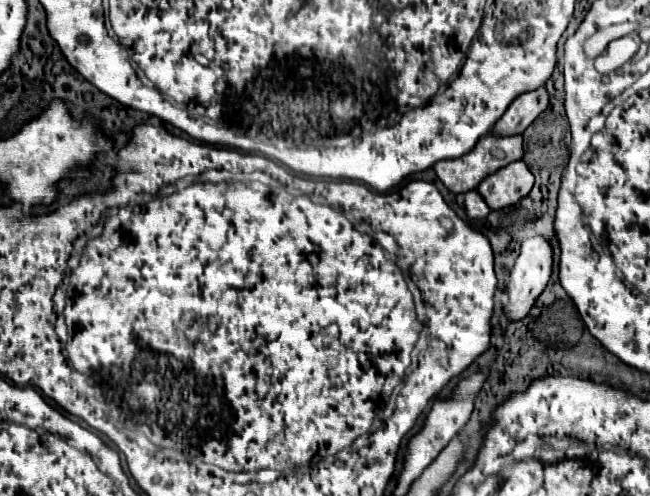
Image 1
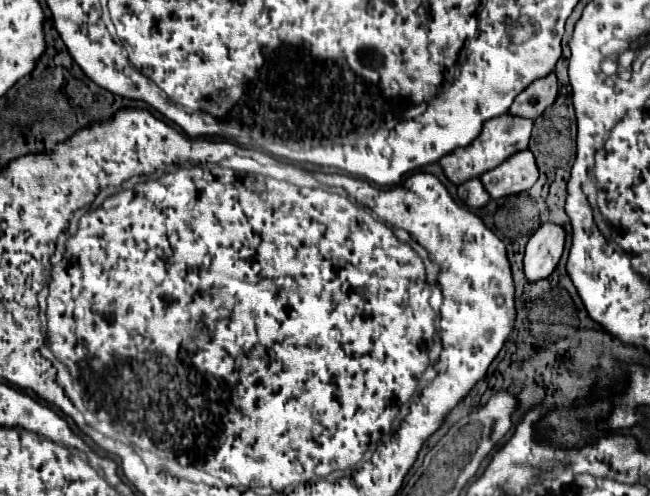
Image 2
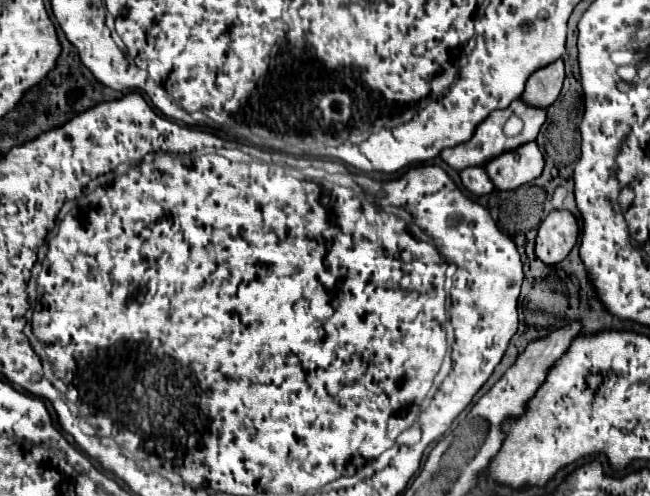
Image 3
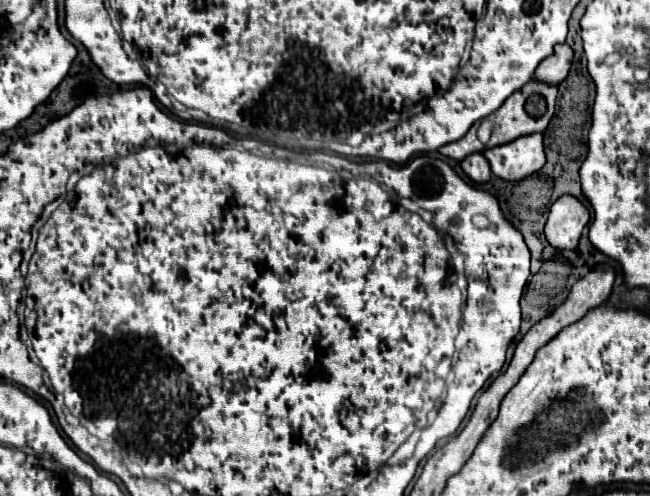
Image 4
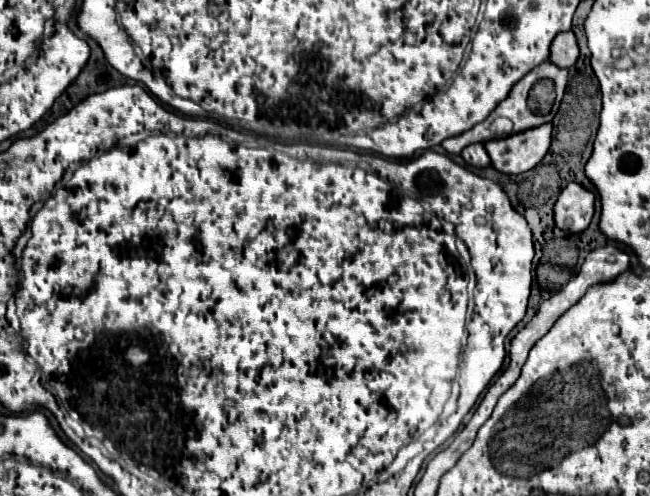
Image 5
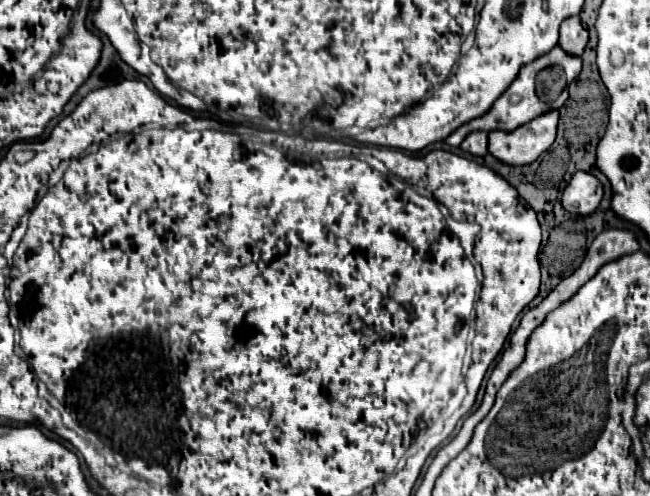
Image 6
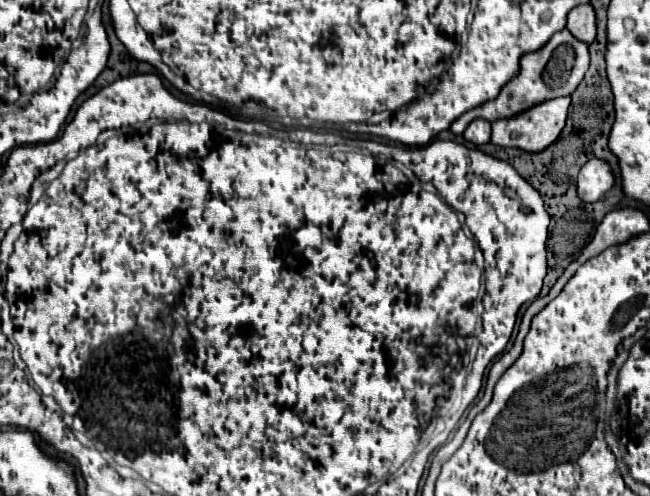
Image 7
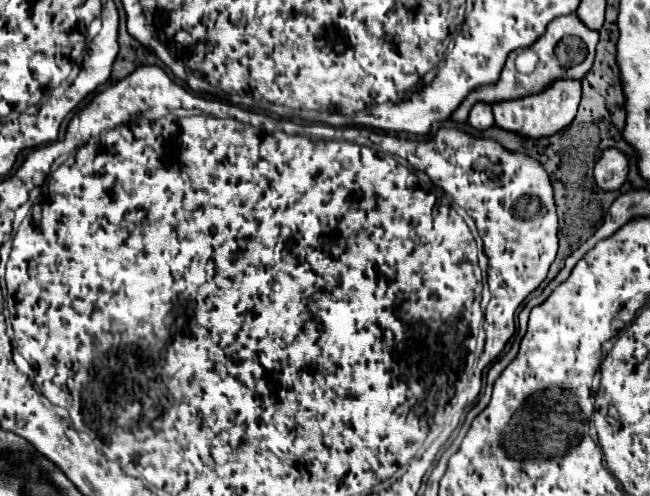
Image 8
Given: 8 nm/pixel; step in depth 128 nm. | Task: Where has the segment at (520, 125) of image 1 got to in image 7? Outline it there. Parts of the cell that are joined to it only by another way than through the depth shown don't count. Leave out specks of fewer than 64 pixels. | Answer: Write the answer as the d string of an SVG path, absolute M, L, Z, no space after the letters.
M590 2L576 6L570 16L566 26L570 28L570 32L574 36L578 36L580 40L592 42L596 38L596 14L594 14L594 6Z

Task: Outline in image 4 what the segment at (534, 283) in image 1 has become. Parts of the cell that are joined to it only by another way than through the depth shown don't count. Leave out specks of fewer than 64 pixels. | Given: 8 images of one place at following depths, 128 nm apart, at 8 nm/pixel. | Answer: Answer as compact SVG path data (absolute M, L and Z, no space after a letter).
M564 194L560 196L552 208L548 222L544 226L546 240L558 250L572 250L578 246L582 230L590 222L590 210L576 196Z

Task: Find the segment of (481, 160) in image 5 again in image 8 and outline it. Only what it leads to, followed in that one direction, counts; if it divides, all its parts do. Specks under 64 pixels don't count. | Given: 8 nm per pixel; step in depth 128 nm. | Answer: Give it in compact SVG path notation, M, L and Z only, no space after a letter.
M478 102L474 104L474 108L470 110L470 118L468 122L478 128L478 130L486 130L490 128L490 124L494 124L494 116L492 116L492 108L486 102Z

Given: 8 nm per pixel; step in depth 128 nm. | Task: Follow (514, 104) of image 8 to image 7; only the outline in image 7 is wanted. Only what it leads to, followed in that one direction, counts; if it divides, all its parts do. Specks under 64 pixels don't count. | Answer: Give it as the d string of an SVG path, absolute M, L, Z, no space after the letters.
M570 96L554 98L542 104L536 104L534 108L528 108L526 112L518 112L518 116L508 116L508 118L498 118L492 122L492 142L504 148L526 148L526 150L544 150L548 148L562 132L566 118L568 118L568 108L572 104Z

